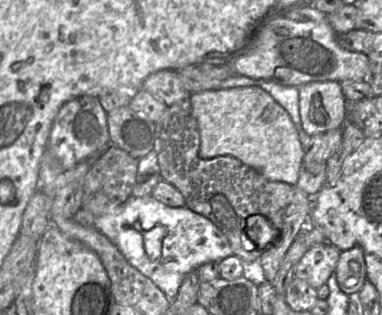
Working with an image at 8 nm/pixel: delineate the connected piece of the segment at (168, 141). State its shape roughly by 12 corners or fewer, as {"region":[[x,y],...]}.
{"region":[[189,98],[155,123],[161,180],[209,219],[243,263],[263,253],[245,232],[279,231],[293,187],[238,159],[199,157]]}

